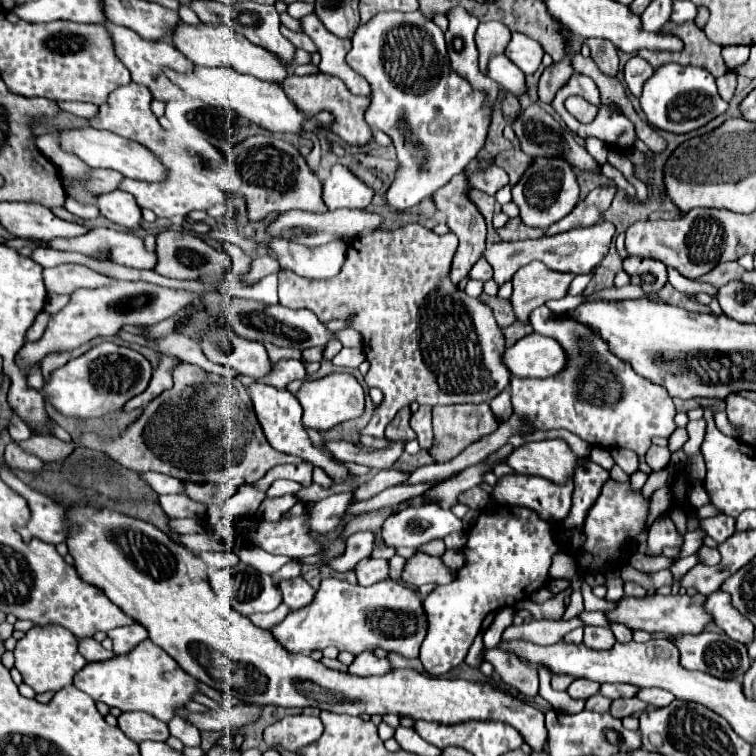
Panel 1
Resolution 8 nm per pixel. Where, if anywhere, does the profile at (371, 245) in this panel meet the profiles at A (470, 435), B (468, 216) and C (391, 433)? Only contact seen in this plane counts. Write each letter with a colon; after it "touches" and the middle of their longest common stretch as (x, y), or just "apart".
A: touches (460, 403)
B: touches (452, 259)
C: touches (392, 419)

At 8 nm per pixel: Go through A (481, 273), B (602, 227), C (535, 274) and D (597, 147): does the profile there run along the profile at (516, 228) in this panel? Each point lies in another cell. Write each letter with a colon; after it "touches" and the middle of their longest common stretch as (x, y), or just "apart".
A: apart
B: touches (522, 239)
C: apart
D: apart

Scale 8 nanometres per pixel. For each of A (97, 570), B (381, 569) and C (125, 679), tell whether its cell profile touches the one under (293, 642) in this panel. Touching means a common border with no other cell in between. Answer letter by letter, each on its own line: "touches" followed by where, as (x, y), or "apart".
A: touches (286, 648)
B: touches (372, 583)
C: apart

